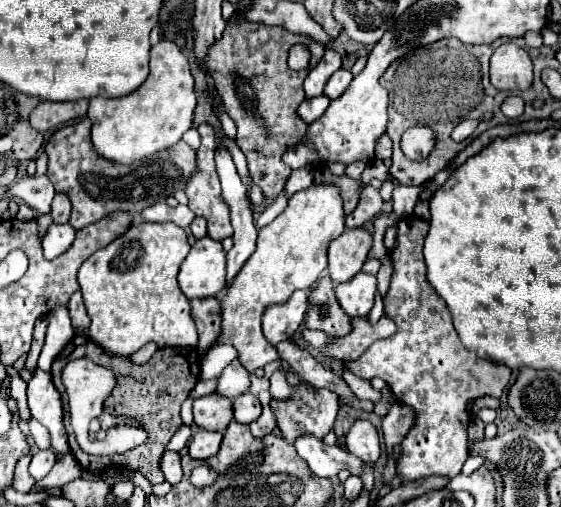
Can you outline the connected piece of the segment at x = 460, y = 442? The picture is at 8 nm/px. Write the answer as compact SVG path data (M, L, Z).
M407 216L399 220L397 226L397 244L389 252L389 258L393 262L393 276L391 276L391 286L389 292L383 296L383 306L385 306L385 316L391 318L397 324L397 334L393 338L375 342L369 346L369 350L353 362L345 362L345 368L359 376L361 380L370 381L372 378L381 378L389 384L395 400L411 406L415 410L415 422L407 436L401 442L401 456L397 460L397 474L405 480L417 480L417 478L427 478L427 476L441 475L449 479L457 476L469 457L467 448L467 426L471 422L471 416L467 414L467 404L475 398L481 396L493 396L499 398L503 390L507 388L511 380L511 368L503 364L495 364L489 360L481 360L477 354L469 352L451 322L451 312L445 304L445 300L429 286L425 278L425 262L421 254L421 246L425 240L425 234L429 230L429 222L417 218L417 216Z

